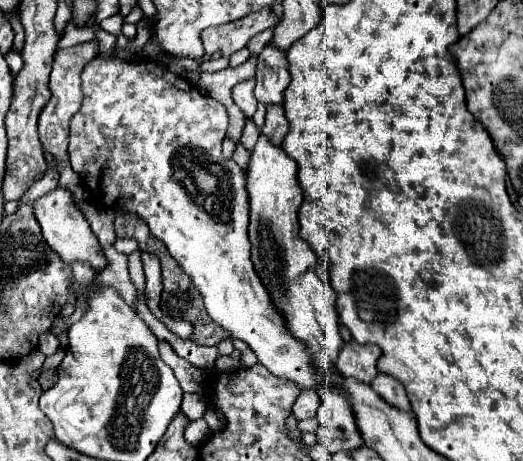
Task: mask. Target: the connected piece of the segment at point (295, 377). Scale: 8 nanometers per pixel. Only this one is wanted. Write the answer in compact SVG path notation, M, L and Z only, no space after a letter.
M94 58L82 70L82 108L70 120L70 164L84 186L104 206L118 206L142 218L150 232L162 240L172 258L192 278L204 298L210 318L226 328L232 338L244 340L272 374L292 380L302 390L316 390L324 378L314 366L312 354L284 326L284 316L276 312L268 290L250 260L248 240L248 192L244 170L234 160L222 160L220 144L226 136L226 108L214 98L206 98L182 76L160 68L152 60L126 62L118 58Z

